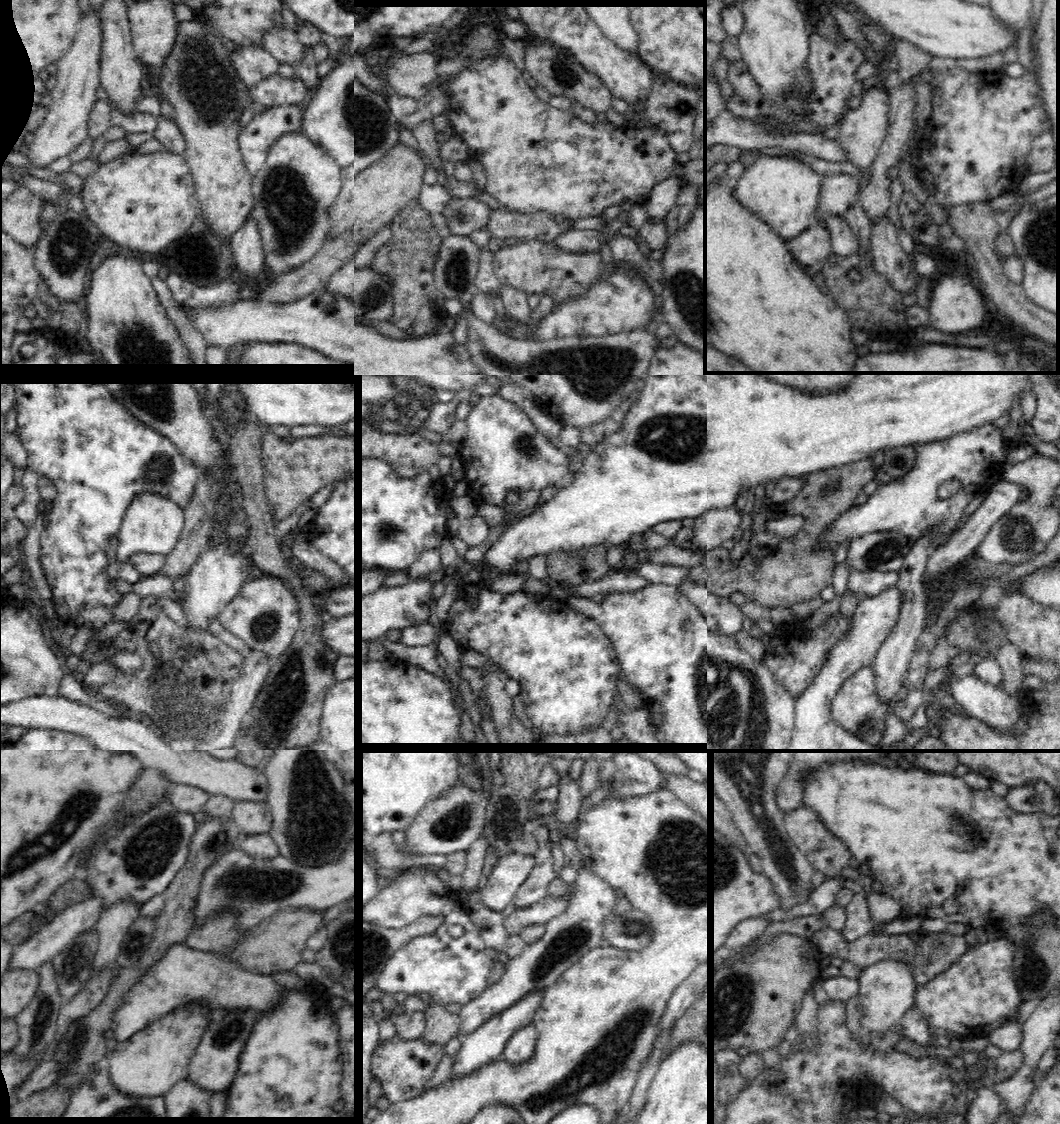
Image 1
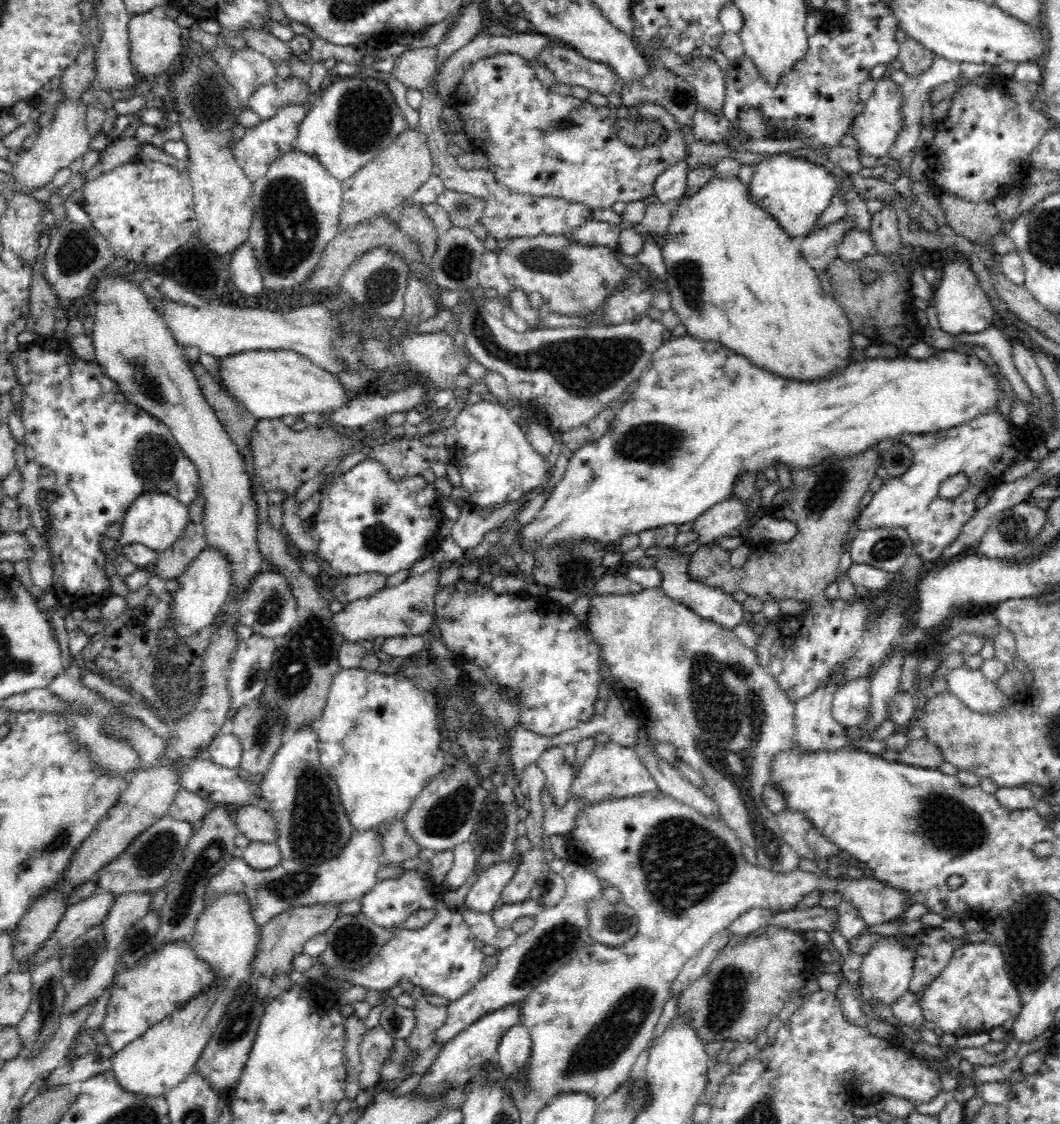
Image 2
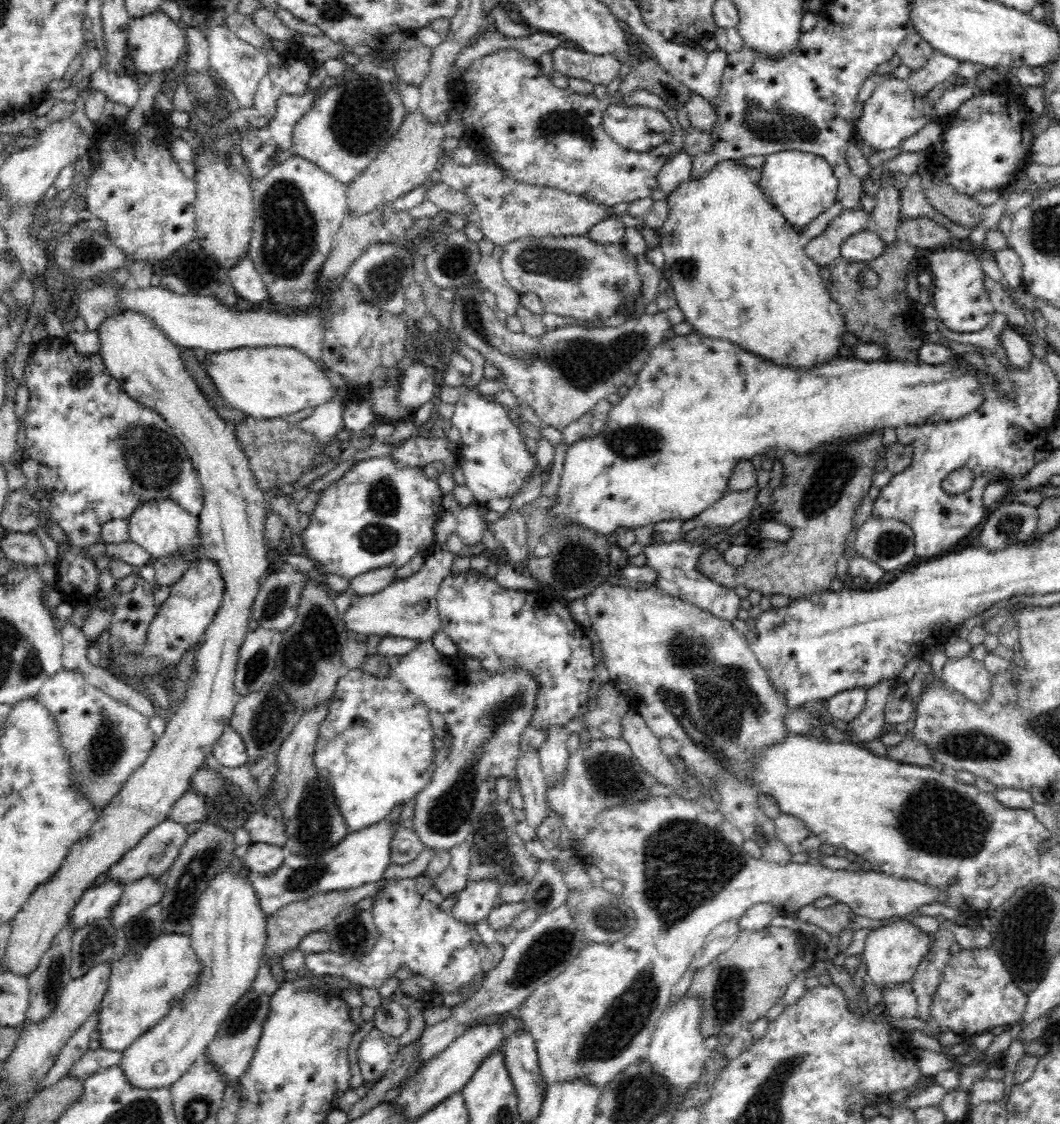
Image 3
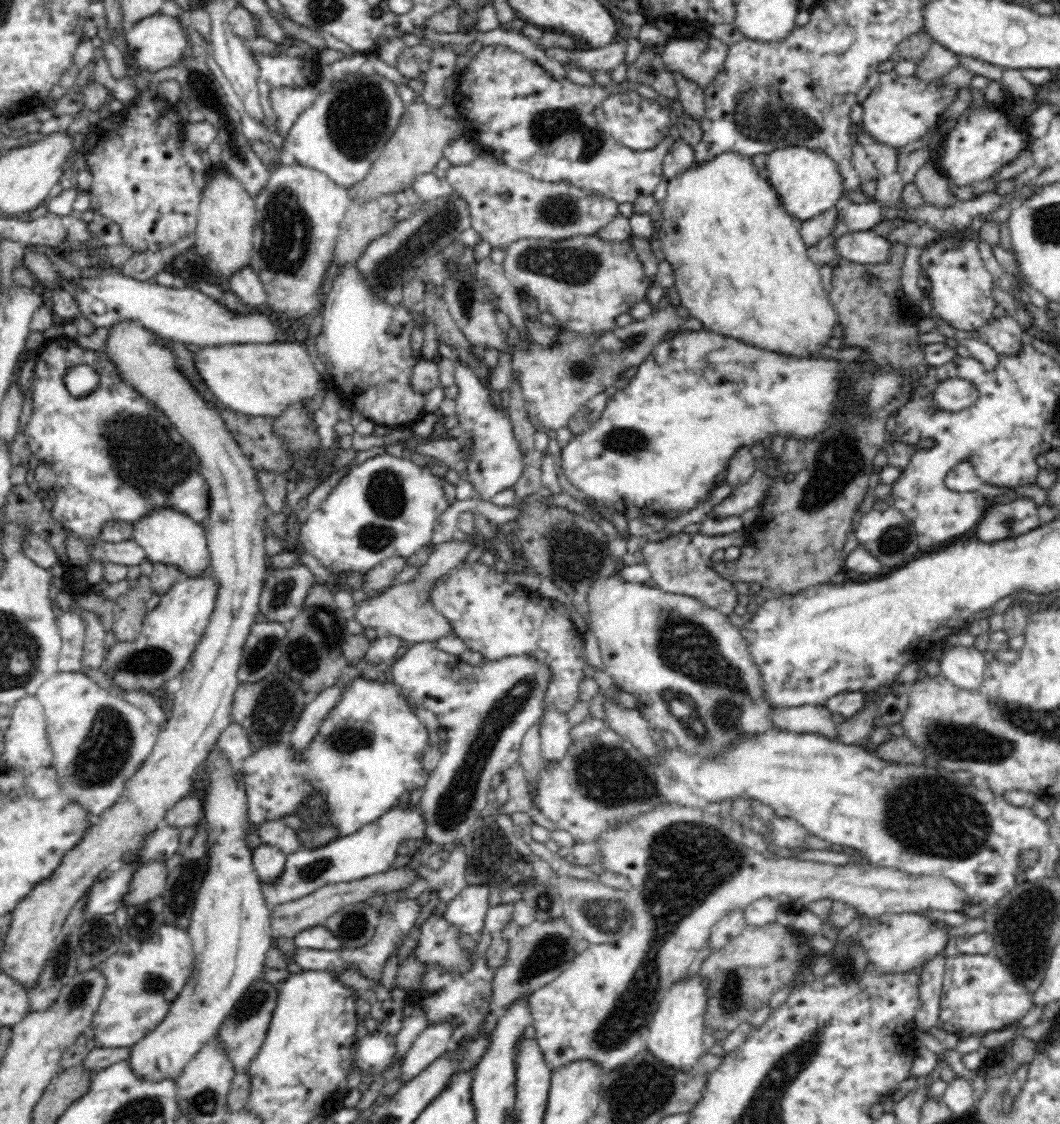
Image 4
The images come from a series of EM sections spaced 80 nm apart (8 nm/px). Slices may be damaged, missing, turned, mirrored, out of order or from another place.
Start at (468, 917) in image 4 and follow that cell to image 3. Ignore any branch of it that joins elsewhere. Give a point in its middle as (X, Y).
(475, 904)

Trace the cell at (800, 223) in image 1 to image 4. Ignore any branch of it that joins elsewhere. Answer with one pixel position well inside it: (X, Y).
(808, 183)

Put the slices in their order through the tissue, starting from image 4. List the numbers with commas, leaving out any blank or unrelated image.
4, 3, 2, 1

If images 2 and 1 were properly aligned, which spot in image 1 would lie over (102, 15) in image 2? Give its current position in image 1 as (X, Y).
(104, 4)

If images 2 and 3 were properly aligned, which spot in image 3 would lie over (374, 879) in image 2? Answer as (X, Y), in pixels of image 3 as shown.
(374, 879)

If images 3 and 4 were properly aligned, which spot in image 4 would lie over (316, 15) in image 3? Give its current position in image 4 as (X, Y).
(316, 15)

